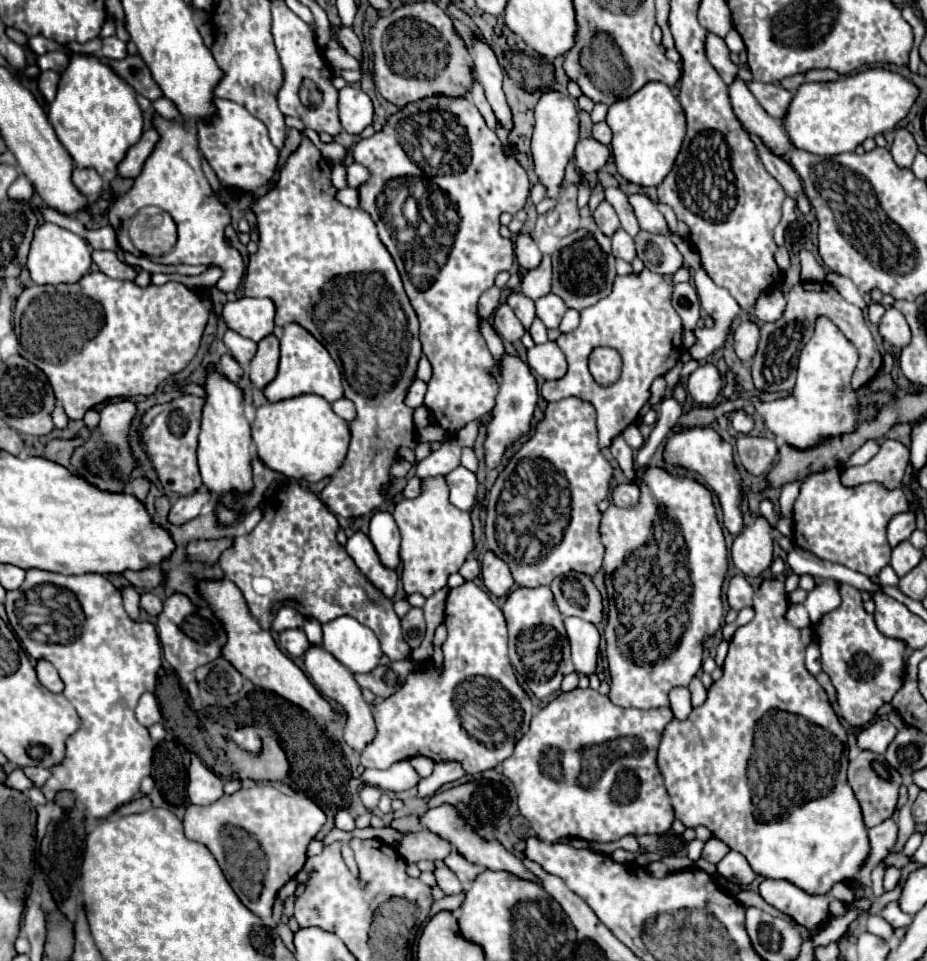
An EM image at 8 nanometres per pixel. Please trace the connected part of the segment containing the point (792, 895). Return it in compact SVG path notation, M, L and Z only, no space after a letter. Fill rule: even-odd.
M763 879L759 893L769 905L777 907L799 925L811 929L811 933L817 933L829 919L829 903L825 895L807 895L789 881Z

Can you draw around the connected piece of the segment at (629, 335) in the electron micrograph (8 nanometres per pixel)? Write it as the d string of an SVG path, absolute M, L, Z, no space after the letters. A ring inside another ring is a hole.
M643 269L639 275L617 275L613 291L593 307L581 311L581 325L557 337L557 345L565 353L569 369L561 379L545 381L539 395L545 401L581 397L593 403L597 409L601 447L609 447L611 441L637 419L641 407L649 399L653 379L665 375L681 359L683 325L671 305L671 295L673 285L663 275L651 273L649 269ZM595 347L615 347L623 359L621 379L609 387L599 387L587 369L587 357Z

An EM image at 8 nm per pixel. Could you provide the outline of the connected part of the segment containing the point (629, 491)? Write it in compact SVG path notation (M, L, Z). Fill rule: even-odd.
M625 483L625 485L617 485L611 491L611 501L617 507L635 507L637 499L639 499L639 487L635 483Z

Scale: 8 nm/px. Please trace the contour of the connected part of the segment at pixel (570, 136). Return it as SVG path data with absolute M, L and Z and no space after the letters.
M545 91L535 107L535 131L531 139L531 151L535 159L535 171L539 181L547 187L549 197L557 197L559 185L565 177L565 165L573 155L573 149L579 139L579 115L573 99L559 91Z

